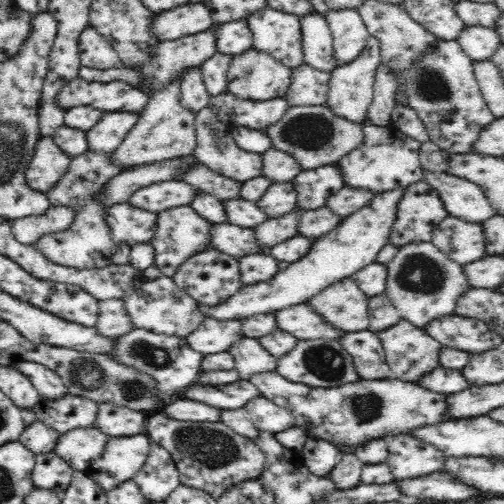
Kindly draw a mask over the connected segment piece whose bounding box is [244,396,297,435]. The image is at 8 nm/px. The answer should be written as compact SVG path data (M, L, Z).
M262 396L256 398L254 402L248 402L248 406L244 406L244 408L259 431L266 431L275 435L297 424L295 416L292 416L288 409L284 410L268 398L262 398Z

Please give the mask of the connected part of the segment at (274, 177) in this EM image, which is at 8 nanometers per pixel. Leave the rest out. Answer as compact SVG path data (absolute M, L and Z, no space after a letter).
M274 148L260 154L262 158L261 175L276 184L291 182L303 172L298 162L290 155Z

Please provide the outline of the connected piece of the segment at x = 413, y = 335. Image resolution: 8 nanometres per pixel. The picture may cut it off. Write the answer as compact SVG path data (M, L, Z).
M402 319L398 324L386 330L375 331L375 333L381 340L386 362L390 365L393 374L392 378L416 383L424 374L428 374L430 370L438 366L438 352L442 345L438 344L434 338L430 338L430 335L423 329L414 326L406 319Z

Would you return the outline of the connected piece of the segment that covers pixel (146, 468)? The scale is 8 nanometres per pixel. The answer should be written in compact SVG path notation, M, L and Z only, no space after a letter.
M151 443L148 458L133 481L148 502L164 503L170 493L181 485L177 466L170 453L156 443Z

